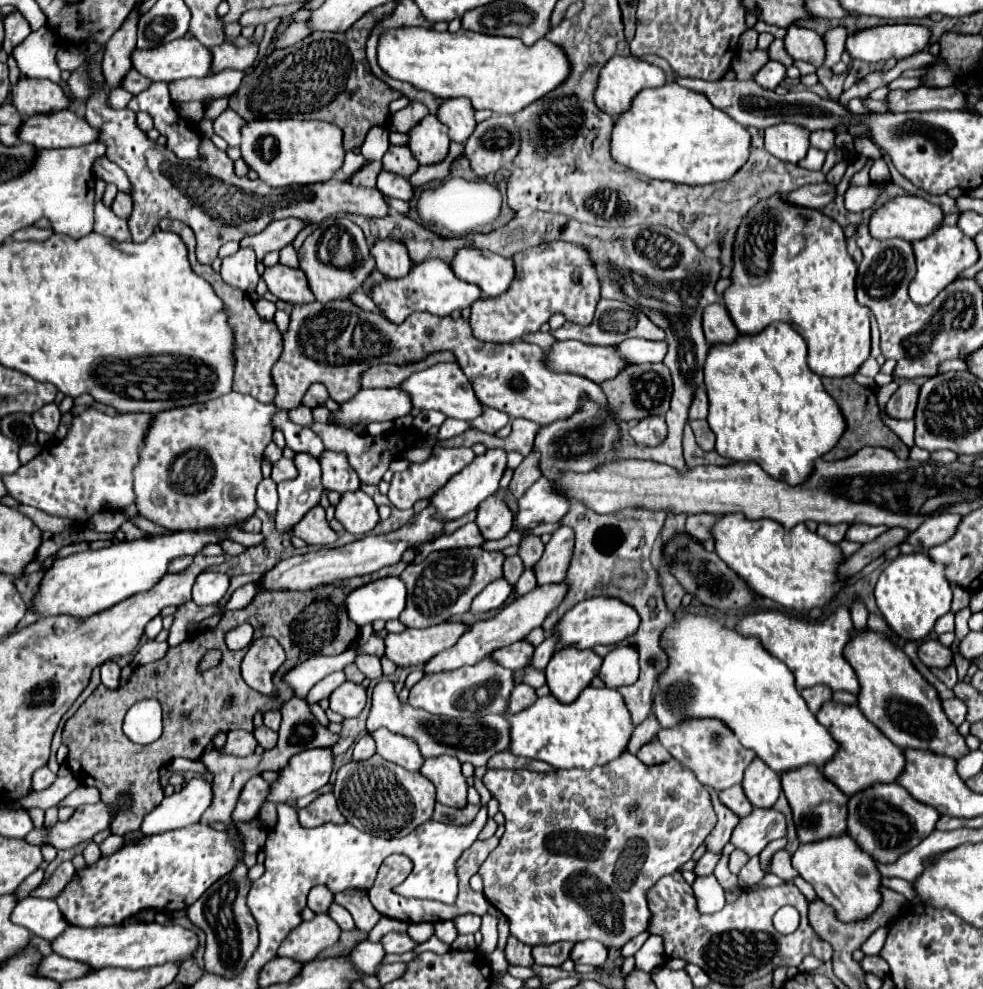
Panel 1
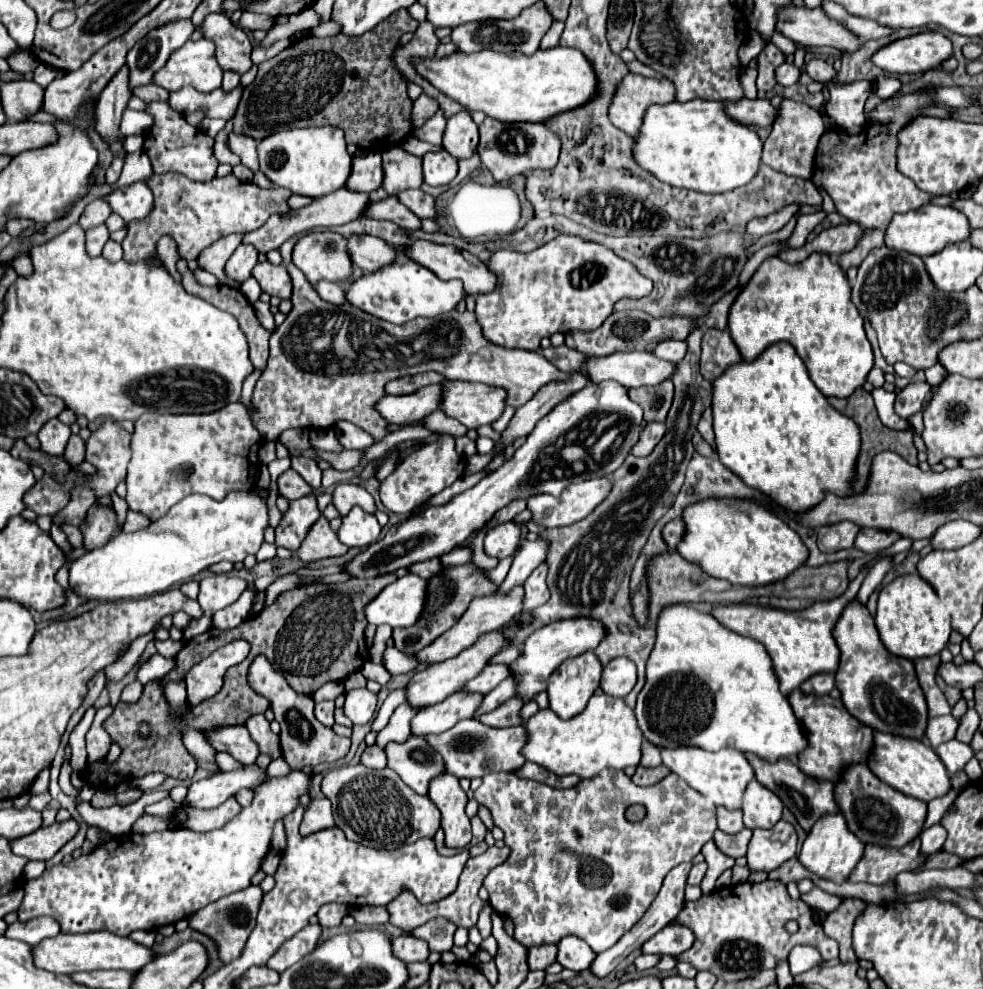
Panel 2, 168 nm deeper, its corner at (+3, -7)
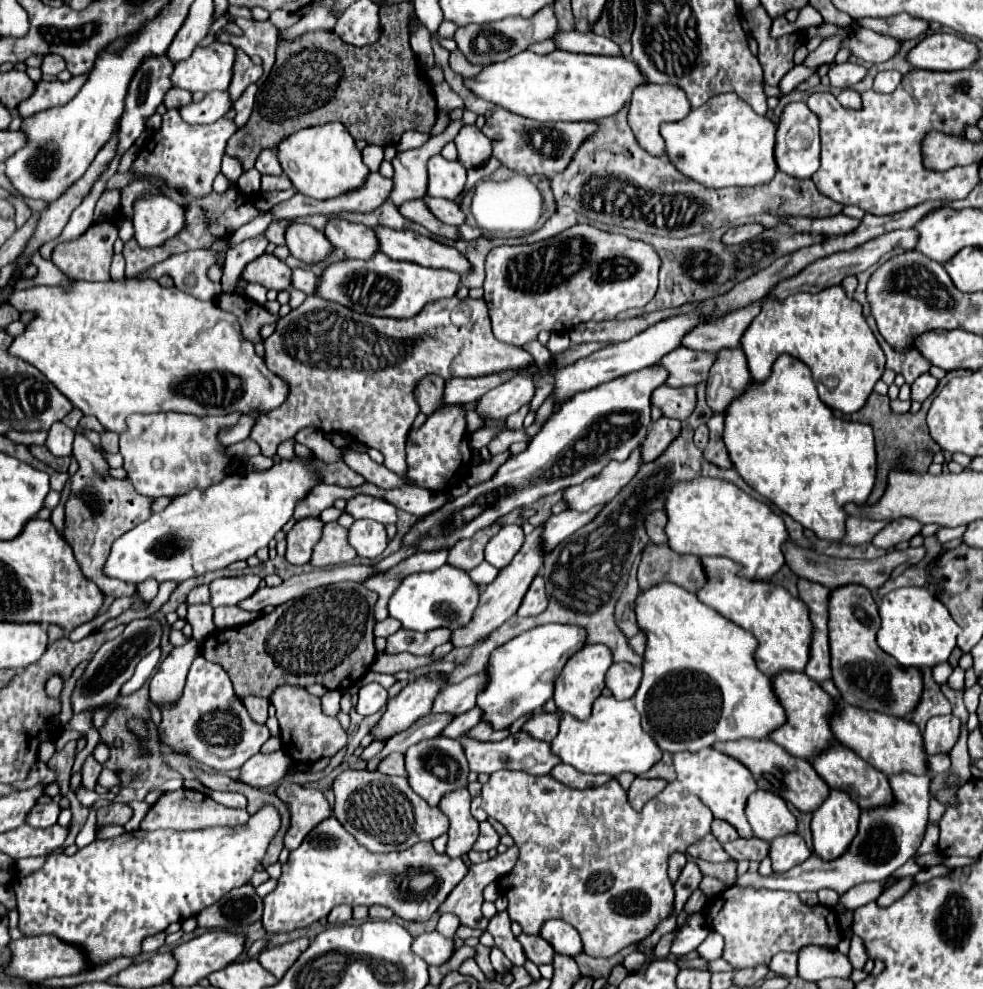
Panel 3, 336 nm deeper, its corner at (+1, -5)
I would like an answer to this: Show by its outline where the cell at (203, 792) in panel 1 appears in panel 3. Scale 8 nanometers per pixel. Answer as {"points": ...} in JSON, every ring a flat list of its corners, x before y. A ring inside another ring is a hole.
{"points":[[277,750,273,754,255,754,243,764,241,778,245,784,255,788,279,784,287,776,291,762,293,758,289,758,285,750]]}

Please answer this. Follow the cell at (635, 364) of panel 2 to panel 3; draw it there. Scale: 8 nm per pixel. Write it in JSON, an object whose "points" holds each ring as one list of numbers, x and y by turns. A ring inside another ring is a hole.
{"points":[[681,346,679,350,673,350,673,354,667,354,663,358,663,366,671,370,671,378,667,378,667,384,671,386,697,386,699,382,707,382,709,368,717,356,713,352,697,352,691,348]]}

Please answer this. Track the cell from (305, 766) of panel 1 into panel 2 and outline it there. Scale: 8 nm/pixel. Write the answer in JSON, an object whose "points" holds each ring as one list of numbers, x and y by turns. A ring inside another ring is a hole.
{"points":[[291,770,287,776,269,778,267,782,263,782,263,784,255,790,253,802,251,802,247,808,243,808,231,822,227,822,227,824,225,824,223,828,219,828,219,830,193,832,193,830,183,830,183,828,181,828,181,830,153,832,153,834,147,834,147,836,135,834,135,832,127,832,127,834,123,834,123,836,115,836,115,838,111,838,109,842,97,846,91,854,81,854,79,858,71,860,67,866,59,864,59,866,47,868,47,870,43,872,43,876,39,876,39,878,35,878,35,880,27,880,25,886,23,886,25,898,23,898,23,904,21,904,21,908,19,908,19,920,31,920,31,918,35,918,35,916,53,916,53,918,61,924,61,932,63,932,63,934,109,930,109,932,113,932,113,934,117,934,117,936,129,936,129,932,133,932,133,930,157,930,157,928,161,928,161,926,165,926,165,924,175,924,175,922,181,920,181,918,189,918,193,912,201,910,201,908,207,906,209,902,215,902,217,898,223,898,223,896,227,896,227,894,231,894,231,892,237,892,237,890,243,890,243,888,247,888,247,886,251,884,253,874,259,870,261,860,263,860,263,856,265,856,267,850,269,850,269,840,271,840,271,830,273,830,275,820,281,820,283,816,287,816,289,812,293,812,293,810,297,808,297,804,299,804,299,798,301,798,303,794,309,794,309,790,311,790,311,774,305,774,305,772,301,772,301,770]]}

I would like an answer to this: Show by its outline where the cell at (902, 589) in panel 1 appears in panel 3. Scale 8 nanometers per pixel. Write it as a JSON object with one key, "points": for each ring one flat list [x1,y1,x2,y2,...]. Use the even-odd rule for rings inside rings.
{"points":[[899,588,889,592,879,606,881,616,881,628,877,632,877,644,893,656,901,666,913,666,913,668,933,668,941,662,947,662,951,656,959,626,951,618,949,610,943,606,941,600,937,600,927,588]]}

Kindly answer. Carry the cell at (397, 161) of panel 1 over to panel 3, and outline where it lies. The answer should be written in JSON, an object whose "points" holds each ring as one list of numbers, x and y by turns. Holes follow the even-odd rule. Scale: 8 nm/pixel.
{"points":[[465,109,461,120,453,120,443,134,429,138,419,148,399,152,391,160,391,164,395,168,395,176,393,176,395,190,391,190,391,200,395,202,395,206,401,206,403,202,409,202,409,200,419,200,427,194,427,162,429,162,429,158,439,154,441,148,457,136,461,126,474,124,477,117,477,114]]}

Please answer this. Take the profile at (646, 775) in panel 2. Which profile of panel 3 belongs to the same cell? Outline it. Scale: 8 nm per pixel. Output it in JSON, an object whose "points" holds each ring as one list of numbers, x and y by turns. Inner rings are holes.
{"points":[[635,778,631,788,627,790,627,798,629,804,635,806,635,810,641,810,651,798,655,798,663,788,667,786,667,782,663,780,645,780,645,778]]}

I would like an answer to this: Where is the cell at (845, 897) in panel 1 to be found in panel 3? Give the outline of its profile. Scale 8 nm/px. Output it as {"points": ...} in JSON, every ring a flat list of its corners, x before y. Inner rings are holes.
{"points":[[829,790,827,800,813,812,811,832,815,854,823,860,837,858,851,844,851,838,859,824,859,806,843,790]]}

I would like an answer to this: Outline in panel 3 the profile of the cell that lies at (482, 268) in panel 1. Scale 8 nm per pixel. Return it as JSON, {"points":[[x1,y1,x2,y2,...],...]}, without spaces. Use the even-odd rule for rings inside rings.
{"points":[[375,226,375,236,379,250,393,260,407,260,431,268,447,268,457,274,469,270,467,258,463,258,455,248,439,244,427,236,413,230,391,230,387,226]]}

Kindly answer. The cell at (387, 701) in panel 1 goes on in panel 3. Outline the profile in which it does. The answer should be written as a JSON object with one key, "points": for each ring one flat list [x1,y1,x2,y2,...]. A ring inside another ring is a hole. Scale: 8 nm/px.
{"points":[[517,732,515,736,507,736,501,742,475,742,467,736,459,738,461,744,465,746,465,756,469,760,469,768,475,772,487,772,493,774,497,770,523,770,529,774,549,774,561,760,551,752,551,746,547,742,539,742,535,738,531,738,529,734]]}

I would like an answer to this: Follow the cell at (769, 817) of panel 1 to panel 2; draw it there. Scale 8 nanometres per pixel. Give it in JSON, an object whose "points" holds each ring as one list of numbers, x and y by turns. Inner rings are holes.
{"points":[[779,820,769,830,753,830,751,842,747,846,747,866,751,870,775,870,785,860,793,858,797,850,797,834,795,828]]}

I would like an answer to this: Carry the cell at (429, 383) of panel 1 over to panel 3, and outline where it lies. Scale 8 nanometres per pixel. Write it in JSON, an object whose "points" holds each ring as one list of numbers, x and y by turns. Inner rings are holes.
{"points":[[511,378,503,386,497,386,487,392,477,404,479,416,489,418,507,418,517,412,521,406,531,404,535,396,535,384,531,378]]}

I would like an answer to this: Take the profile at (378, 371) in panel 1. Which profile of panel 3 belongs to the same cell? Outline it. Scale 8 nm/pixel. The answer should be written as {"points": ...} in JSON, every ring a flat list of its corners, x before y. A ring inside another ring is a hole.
{"points":[[427,376,423,378,423,382,419,382,417,398,419,398,421,412,425,416,433,414,443,406,443,390,445,390,445,380,439,376]]}

